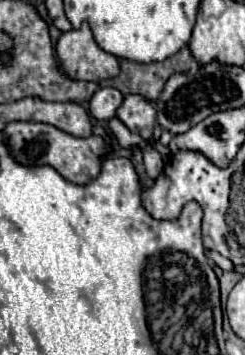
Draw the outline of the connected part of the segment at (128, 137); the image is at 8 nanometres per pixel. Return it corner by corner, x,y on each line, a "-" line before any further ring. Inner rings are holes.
113,117
113,119
109,121
109,127
111,127
111,133
113,133
113,137
117,139
119,145
123,145
123,147
127,147
127,149
131,149
131,147
143,147
143,145
145,145
145,141
143,141
139,135
131,133
117,117

